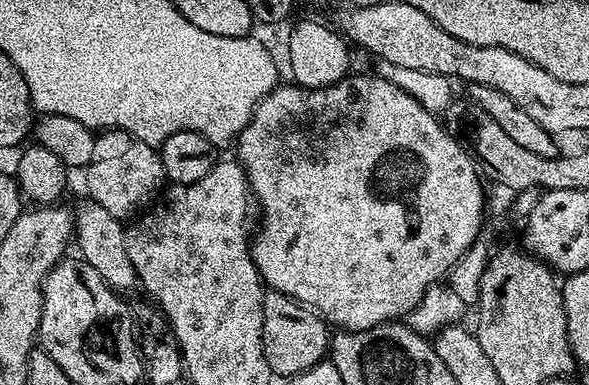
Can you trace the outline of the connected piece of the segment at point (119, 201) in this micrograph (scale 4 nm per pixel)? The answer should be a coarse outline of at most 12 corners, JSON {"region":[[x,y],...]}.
{"region":[[123,129],[96,137],[90,199],[120,220],[156,197],[162,155]]}

